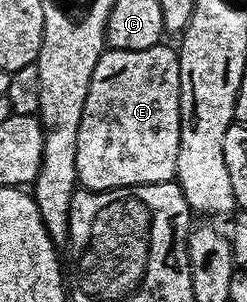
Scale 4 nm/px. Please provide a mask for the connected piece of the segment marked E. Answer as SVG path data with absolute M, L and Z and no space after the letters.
M166 43L141 51L104 48L93 67L77 131L75 171L84 190L96 193L175 180L179 146L179 55Z

